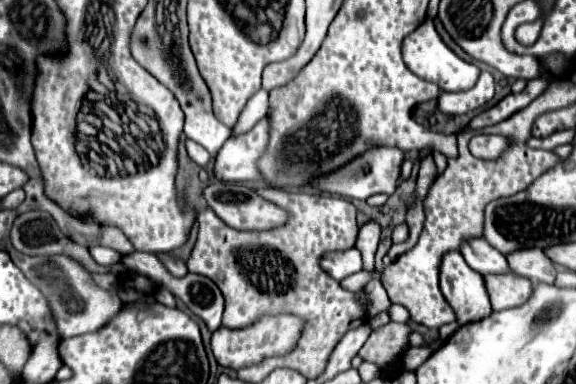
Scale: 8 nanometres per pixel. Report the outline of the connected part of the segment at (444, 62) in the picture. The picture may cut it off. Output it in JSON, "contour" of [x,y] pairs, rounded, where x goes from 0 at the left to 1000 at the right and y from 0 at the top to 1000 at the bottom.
{"contour":[[[740,49],[719,86],[712,86],[701,102],[698,143],[701,143],[705,174],[715,190],[722,190],[726,201],[733,201],[740,211],[757,216],[767,237],[809,237],[826,216],[826,206],[833,195],[833,180],[826,169],[802,159],[781,122],[771,117],[771,107],[764,102],[764,91],[753,76],[750,49]]]}

